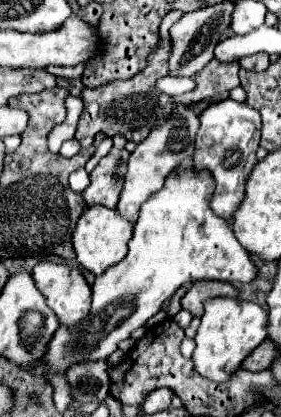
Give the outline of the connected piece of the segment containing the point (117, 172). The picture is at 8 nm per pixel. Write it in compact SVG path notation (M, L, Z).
M112 148L110 154L98 162L98 166L90 172L90 186L82 192L88 206L104 204L108 208L116 208L128 156L130 154L124 148Z

